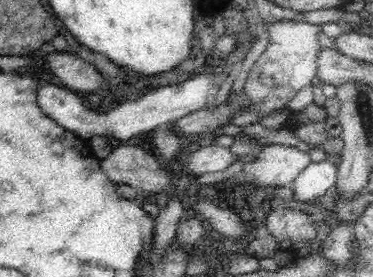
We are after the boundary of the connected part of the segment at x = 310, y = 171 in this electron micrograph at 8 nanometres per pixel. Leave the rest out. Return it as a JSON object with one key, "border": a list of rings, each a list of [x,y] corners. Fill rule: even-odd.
{"border":[[[333,160],[310,162],[293,181],[293,200],[298,203],[316,202],[337,182],[337,166]]]}

